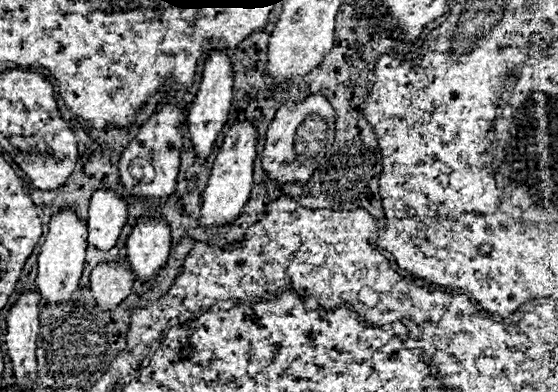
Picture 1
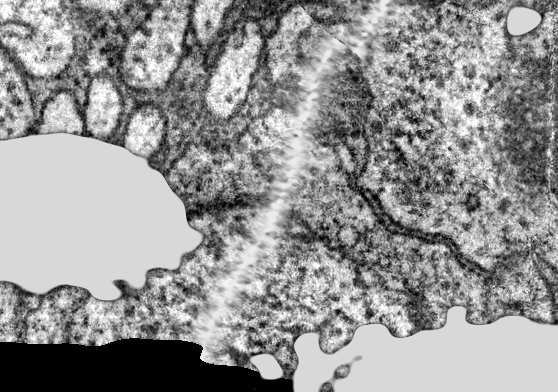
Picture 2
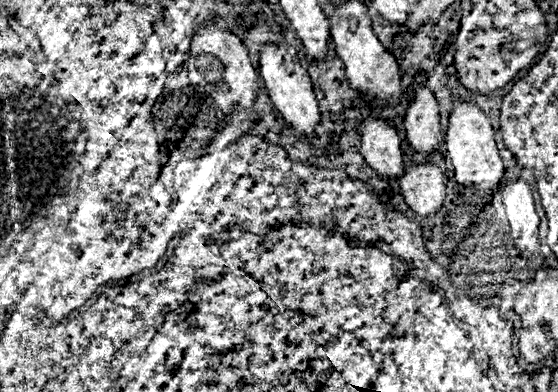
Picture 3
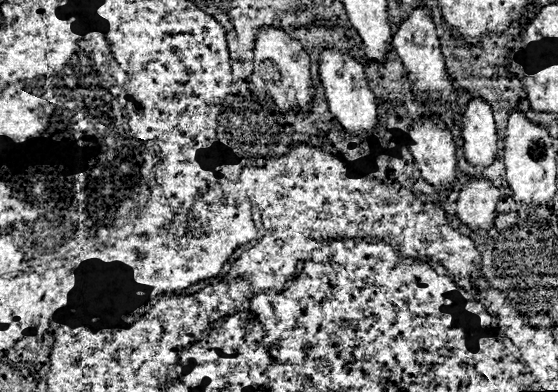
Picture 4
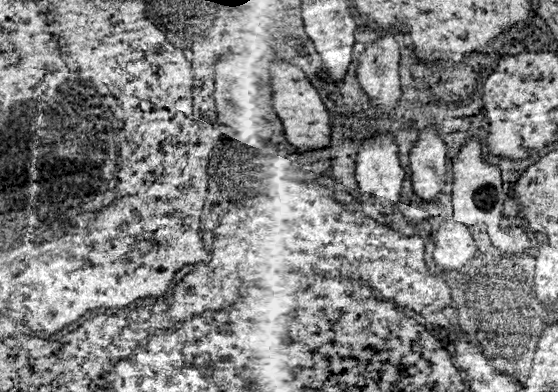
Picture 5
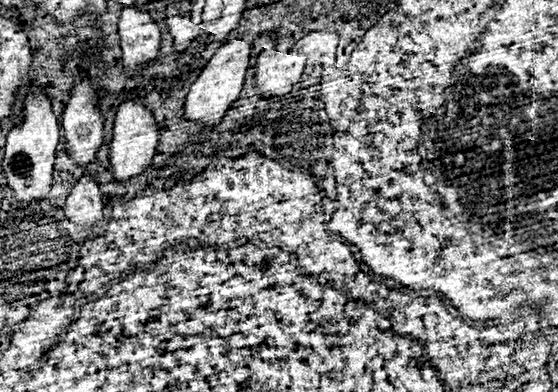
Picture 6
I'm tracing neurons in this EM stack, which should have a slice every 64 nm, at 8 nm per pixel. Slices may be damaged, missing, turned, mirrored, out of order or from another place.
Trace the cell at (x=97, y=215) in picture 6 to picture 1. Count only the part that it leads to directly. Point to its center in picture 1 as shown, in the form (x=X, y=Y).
(x=110, y=284)

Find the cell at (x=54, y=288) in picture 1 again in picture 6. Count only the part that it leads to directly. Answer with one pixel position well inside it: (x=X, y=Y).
(x=27, y=162)

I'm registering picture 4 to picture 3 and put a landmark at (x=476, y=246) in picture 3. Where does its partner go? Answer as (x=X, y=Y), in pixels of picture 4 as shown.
(x=529, y=272)

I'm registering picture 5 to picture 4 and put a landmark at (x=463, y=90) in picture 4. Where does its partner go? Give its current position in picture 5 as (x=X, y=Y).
(x=418, y=132)

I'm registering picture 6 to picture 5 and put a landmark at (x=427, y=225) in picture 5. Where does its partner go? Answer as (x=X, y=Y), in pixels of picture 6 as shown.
(x=110, y=192)

